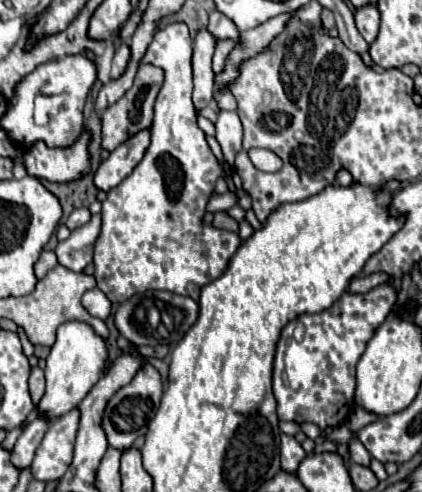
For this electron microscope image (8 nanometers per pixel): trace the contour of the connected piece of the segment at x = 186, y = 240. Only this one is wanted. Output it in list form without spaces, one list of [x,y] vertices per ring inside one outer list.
[[[172,23],[160,29],[142,61],[158,65],[164,71],[164,85],[154,105],[152,139],[144,159],[134,167],[132,175],[116,185],[102,203],[102,231],[94,249],[94,277],[98,289],[116,305],[150,289],[164,289],[198,301],[202,287],[228,269],[230,257],[234,257],[242,239],[238,233],[204,223],[208,201],[214,197],[214,185],[220,177],[220,167],[196,121],[198,113],[192,103],[192,37],[188,27],[184,23]]]

